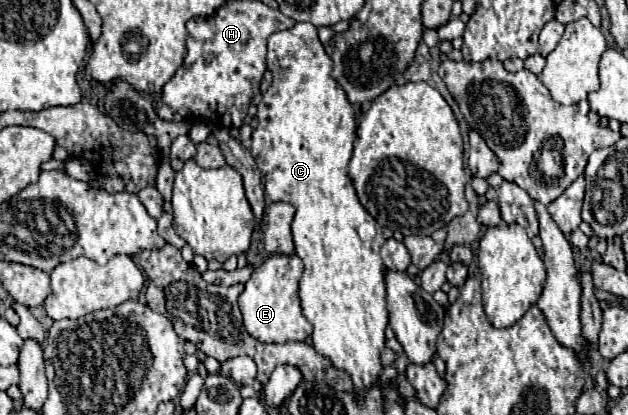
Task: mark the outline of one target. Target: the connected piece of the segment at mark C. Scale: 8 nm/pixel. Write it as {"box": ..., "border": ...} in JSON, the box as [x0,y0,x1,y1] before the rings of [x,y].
{"box":[250,22,388,396],"border":[[[298,22],[294,28],[284,30],[284,32],[274,32],[268,38],[268,70],[272,72],[272,84],[270,88],[264,92],[262,102],[258,104],[258,126],[252,134],[252,142],[250,142],[250,152],[256,160],[256,166],[260,170],[260,174],[264,176],[264,188],[266,194],[272,200],[282,200],[288,202],[296,208],[296,216],[292,220],[292,236],[294,236],[294,246],[296,246],[296,254],[302,258],[304,262],[304,274],[300,278],[300,302],[302,302],[302,312],[304,316],[312,322],[314,332],[312,332],[312,346],[316,348],[316,352],[320,352],[322,356],[326,356],[336,368],[348,372],[352,376],[352,382],[356,386],[356,396],[362,396],[380,376],[382,366],[380,366],[380,352],[384,348],[384,328],[388,324],[388,310],[386,310],[386,282],[384,282],[384,264],[380,258],[380,246],[384,244],[384,238],[380,236],[380,228],[378,222],[362,208],[362,204],[358,202],[356,190],[352,186],[352,180],[348,176],[348,160],[352,156],[352,142],[356,138],[356,116],[354,116],[354,106],[350,104],[350,100],[346,100],[346,92],[342,92],[342,86],[330,76],[332,72],[332,60],[326,54],[322,42],[318,40],[318,32],[310,22]]]}

